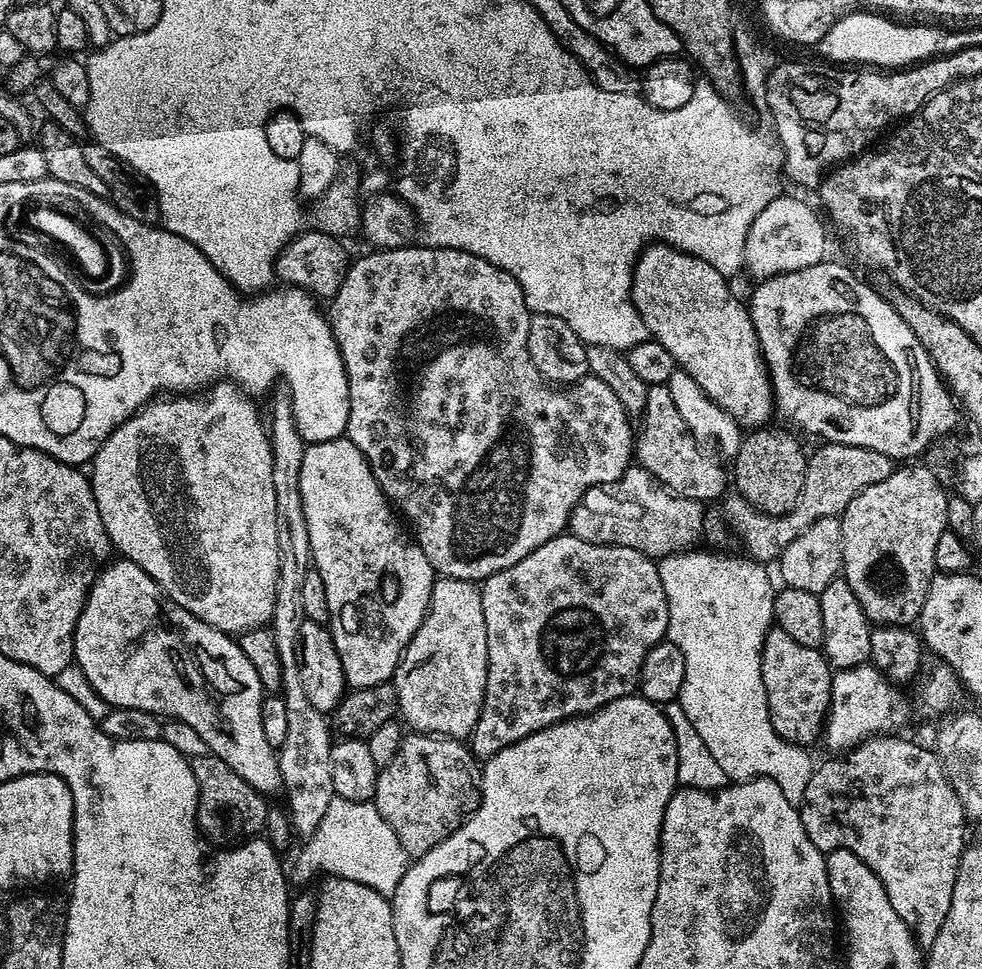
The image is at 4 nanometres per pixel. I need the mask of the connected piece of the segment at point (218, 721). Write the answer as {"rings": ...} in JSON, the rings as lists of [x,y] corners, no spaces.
{"rings":[[[113,559],[93,579],[88,601],[76,623],[74,663],[109,706],[146,710],[155,716],[186,722],[202,734],[209,753],[222,758],[256,792],[281,791],[278,752],[266,742],[266,734],[262,734],[262,702],[266,693],[262,682],[258,682],[258,674],[254,674],[254,666],[250,666],[250,658],[246,658],[229,633],[202,622],[190,610],[178,606],[134,562]]]}

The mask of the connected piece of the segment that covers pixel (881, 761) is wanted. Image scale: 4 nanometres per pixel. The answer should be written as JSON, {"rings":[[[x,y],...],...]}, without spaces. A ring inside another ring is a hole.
{"rings":[[[900,734],[870,736],[847,749],[843,754],[833,756],[836,756],[833,760],[826,761],[821,768],[819,765],[813,771],[810,782],[806,786],[804,801],[798,805],[802,826],[806,830],[810,842],[814,842],[814,846],[818,846],[821,852],[827,854],[839,848],[845,848],[858,858],[862,858],[862,862],[866,862],[866,866],[870,866],[870,870],[882,882],[882,886],[890,898],[890,906],[894,906],[894,910],[898,910],[898,914],[904,919],[906,926],[912,931],[912,935],[916,937],[916,943],[920,945],[921,949],[927,950],[931,948],[934,938],[938,938],[938,930],[942,930],[942,922],[946,922],[946,914],[950,914],[950,898],[954,894],[956,871],[960,869],[960,855],[966,847],[966,839],[964,840],[966,817],[962,802],[958,798],[954,786],[950,786],[935,751],[931,747],[923,748],[922,745],[915,744],[912,740],[903,740]]]}

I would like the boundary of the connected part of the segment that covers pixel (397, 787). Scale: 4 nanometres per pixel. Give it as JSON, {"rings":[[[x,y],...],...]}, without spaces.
{"rings":[[[412,732],[405,735],[404,741],[398,746],[398,754],[394,754],[394,759],[390,762],[390,766],[379,769],[376,777],[376,795],[374,803],[376,812],[382,814],[382,818],[386,822],[390,822],[390,830],[394,834],[398,834],[398,842],[400,843],[401,852],[405,852],[409,858],[419,858],[425,856],[434,846],[438,846],[438,842],[442,842],[454,830],[458,830],[461,824],[476,811],[480,804],[480,794],[482,791],[482,768],[475,756],[472,755],[472,749],[467,743],[453,740],[446,736],[433,736],[423,732]]]}

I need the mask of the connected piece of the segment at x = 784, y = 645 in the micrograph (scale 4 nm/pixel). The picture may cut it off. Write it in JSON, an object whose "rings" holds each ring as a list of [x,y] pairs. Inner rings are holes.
{"rings":[[[773,626],[764,636],[760,665],[762,686],[766,686],[768,713],[774,730],[791,744],[812,746],[815,740],[821,739],[832,697],[834,669],[828,657],[820,648],[802,646],[802,642],[794,642],[786,630]]]}

